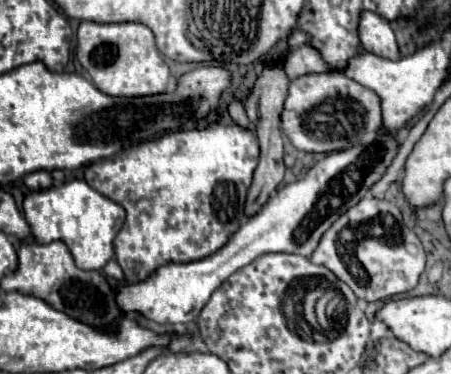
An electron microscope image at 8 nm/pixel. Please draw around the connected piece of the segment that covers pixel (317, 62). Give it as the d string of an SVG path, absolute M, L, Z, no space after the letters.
M307 43L295 51L289 53L285 65L283 65L287 77L293 81L297 77L303 75L313 75L313 73L323 73L329 71L329 65L321 59L319 51L313 51L313 47L309 47Z

